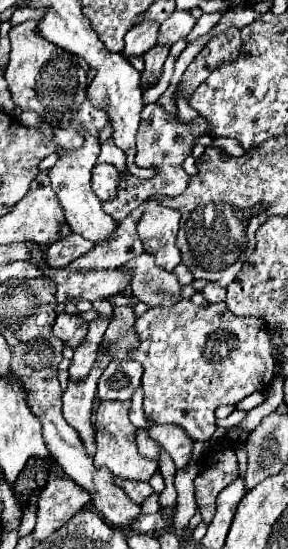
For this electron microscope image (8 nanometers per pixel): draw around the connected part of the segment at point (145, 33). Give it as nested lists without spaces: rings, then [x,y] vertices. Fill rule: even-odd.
[[[144,20],[142,24],[134,26],[124,38],[126,46],[124,46],[122,54],[124,56],[146,54],[158,42],[158,28],[160,28],[160,24],[156,20]]]

